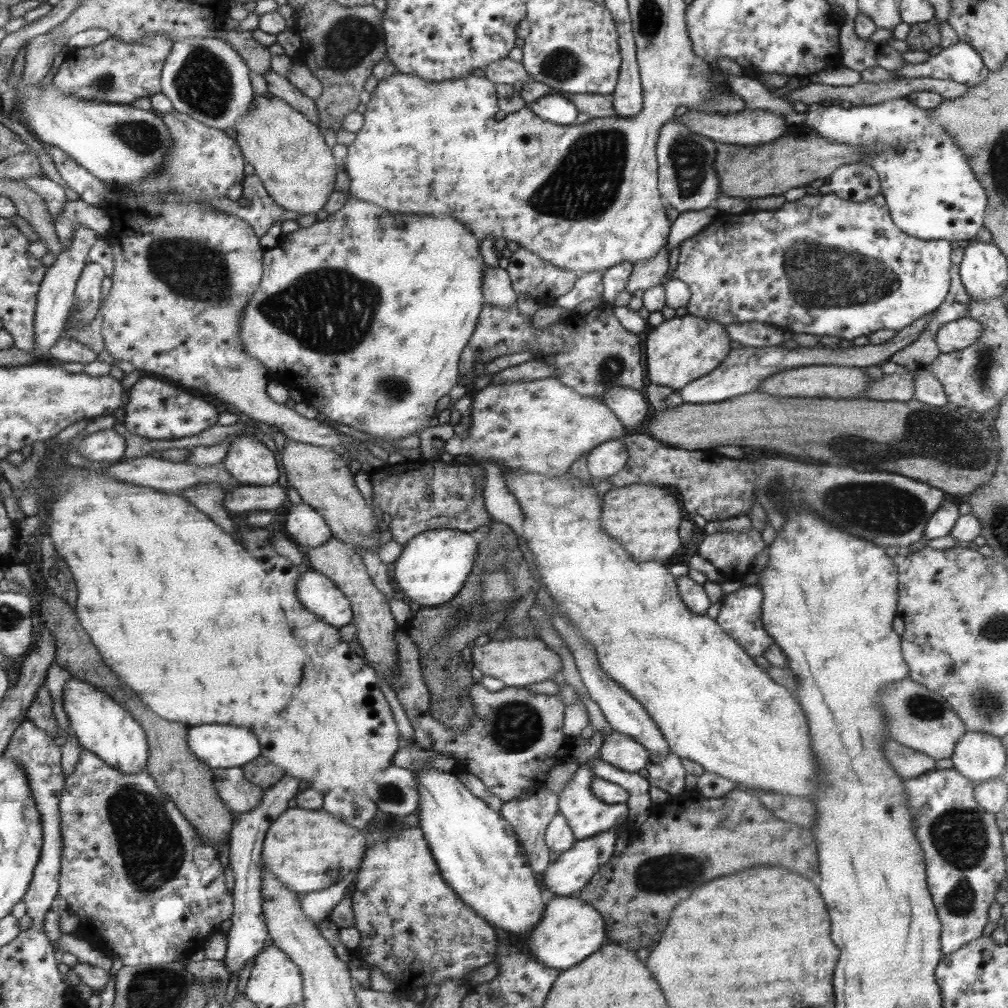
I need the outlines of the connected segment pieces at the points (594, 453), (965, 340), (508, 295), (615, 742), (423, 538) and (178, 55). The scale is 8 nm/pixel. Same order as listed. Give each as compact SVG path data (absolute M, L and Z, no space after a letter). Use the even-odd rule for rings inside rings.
M621 439L602 442L586 453L587 470L592 480L614 476L628 465L630 454Z
M968 316L957 318L953 322L947 322L937 330L934 342L941 353L953 353L965 349L981 337L982 323L975 322Z
M484 266L482 298L485 300L484 304L499 309L509 309L516 305L518 295L511 287L506 270L497 266Z
M615 731L602 738L597 758L611 764L614 768L637 773L647 765L649 752L630 736Z
M439 528L416 534L402 546L399 558L393 562L393 582L405 598L409 598L410 602L416 602L419 607L442 605L461 592L462 586L466 584L470 573L473 572L477 547L475 535L469 532Z
M185 37L173 42L173 48L162 69L159 93L170 100L172 110L188 114L209 127L223 130L234 126L251 102L254 93L251 91L250 75L250 68L246 66L242 55L227 41L217 37Z

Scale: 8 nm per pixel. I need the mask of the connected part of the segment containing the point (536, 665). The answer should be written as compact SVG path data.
M539 638L485 639L469 649L468 658L482 676L497 678L504 686L520 689L553 678L562 669L562 656Z

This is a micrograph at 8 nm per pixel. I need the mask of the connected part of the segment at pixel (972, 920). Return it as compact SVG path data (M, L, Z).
M933 769L904 780L903 786L907 794L910 824L923 852L925 885L935 906L937 920L941 924L939 946L942 956L945 956L961 949L966 942L981 937L982 928L989 920L990 905L993 904L993 898L997 898L995 892L999 888L999 882L1005 878L1001 836L995 826L993 814L983 811L974 798L974 784L970 779L958 774L957 770Z

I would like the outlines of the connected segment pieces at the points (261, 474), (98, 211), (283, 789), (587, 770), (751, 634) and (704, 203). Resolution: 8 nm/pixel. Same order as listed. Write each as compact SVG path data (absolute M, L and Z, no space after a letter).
M255 435L231 440L220 464L239 485L271 486L279 478L273 454L259 440L255 440Z
M81 199L77 201L67 200L57 217L54 219L57 236L61 238L63 248L69 247L73 235L73 229L83 224L87 228L95 230L99 236L110 228L112 218L104 207L87 204Z
M281 776L275 785L263 792L262 804L259 804L257 809L234 816L234 825L230 829L228 838L228 862L235 879L234 913L228 918L231 922L229 928L224 929L226 950L225 956L221 960L229 976L239 974L239 970L245 967L245 961L254 957L267 940L267 927L263 920L263 913L261 913L262 858L260 852L267 829L288 808L287 801L298 793L299 782L298 779Z
M583 764L576 769L575 774L563 789L558 793L557 806L558 814L565 818L566 824L570 827L575 840L583 840L591 838L600 832L607 831L613 826L626 825L627 805L621 804L605 804L591 793L590 785L593 780L593 773L589 764Z
M743 583L737 590L721 597L719 612L714 620L751 657L762 656L767 646L774 643L762 625L762 600L761 589Z
M671 119L658 132L655 154L658 161L657 187L665 205L675 208L679 213L698 211L711 206L720 195L717 175L713 171L715 145L709 138L691 132L687 126Z

